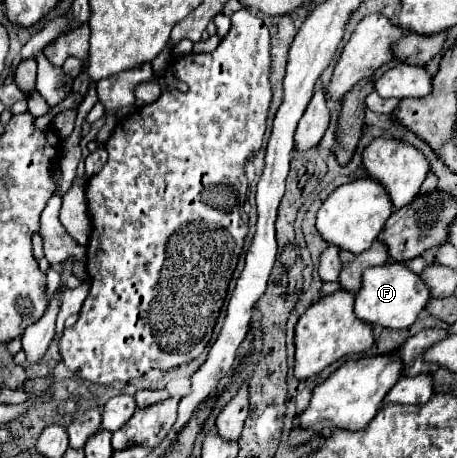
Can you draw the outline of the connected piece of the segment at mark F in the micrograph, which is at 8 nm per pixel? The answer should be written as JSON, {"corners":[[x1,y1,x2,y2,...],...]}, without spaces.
{"corners":[[385,263,369,267,363,273,361,289,355,293,355,315,359,321,369,325,381,325,387,329,405,329,415,323,417,315,429,301,429,291,417,273,409,271,401,263]]}

